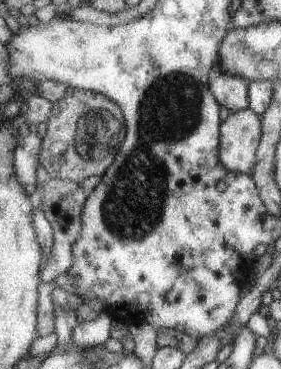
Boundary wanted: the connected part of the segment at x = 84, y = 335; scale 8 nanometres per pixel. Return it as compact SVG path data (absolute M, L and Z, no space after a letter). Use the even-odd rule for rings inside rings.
M103 312L94 321L79 323L73 331L72 339L77 347L82 350L102 346L111 336L111 313Z

